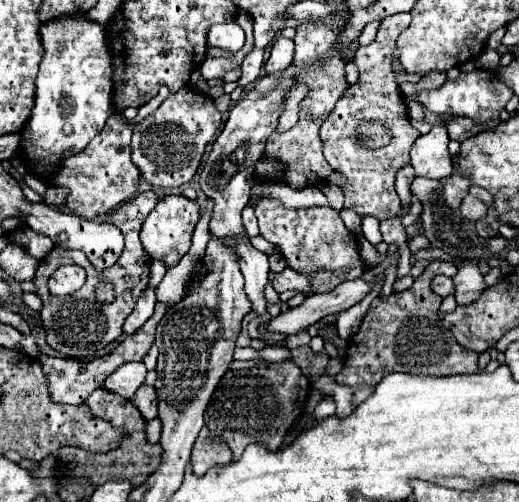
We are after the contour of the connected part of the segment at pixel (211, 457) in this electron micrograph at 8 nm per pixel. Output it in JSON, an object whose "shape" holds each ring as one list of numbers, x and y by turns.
{"shape":[[203,427,195,445,193,445,193,453,191,453,193,473,203,475,209,467,223,465,229,461,231,461,229,445,223,439,215,437,207,427]]}

